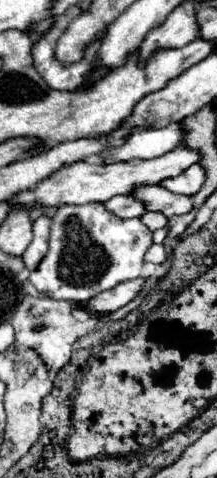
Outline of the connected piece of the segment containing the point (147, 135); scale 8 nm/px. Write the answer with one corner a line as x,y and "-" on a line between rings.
169,124
167,128
161,130
147,130
147,128
137,128
131,132
127,142
119,148
109,148
107,152
101,152
101,160
105,164
109,162
127,162
133,158
149,160
163,156
165,152
175,150
181,144
183,132
179,124

